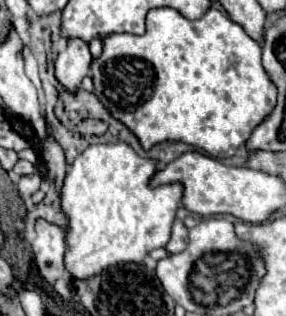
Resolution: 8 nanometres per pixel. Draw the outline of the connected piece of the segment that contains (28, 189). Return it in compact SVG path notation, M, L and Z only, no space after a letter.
M33 173L33 175L19 179L17 191L21 197L31 197L35 191L39 191L39 185L41 185L41 177L39 177L39 173Z

